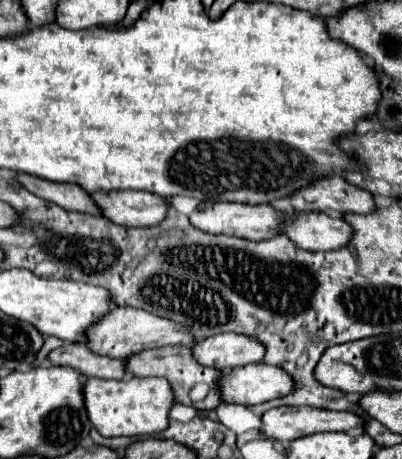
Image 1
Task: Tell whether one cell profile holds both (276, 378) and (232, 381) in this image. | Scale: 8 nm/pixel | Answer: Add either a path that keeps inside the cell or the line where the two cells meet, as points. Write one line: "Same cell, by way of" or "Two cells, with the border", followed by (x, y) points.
Same cell, by way of (268, 375)

